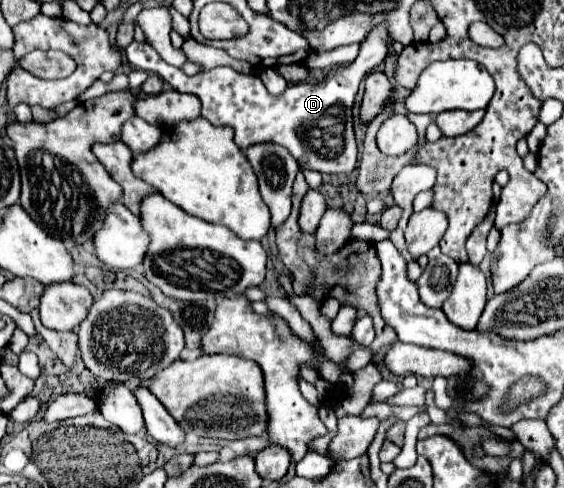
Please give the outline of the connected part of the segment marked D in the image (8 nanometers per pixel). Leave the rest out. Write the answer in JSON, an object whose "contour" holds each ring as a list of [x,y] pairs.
{"contour":[[[379,24],[371,30],[365,42],[361,42],[359,56],[349,66],[333,68],[323,82],[299,82],[289,84],[281,96],[271,96],[255,74],[241,74],[233,68],[213,68],[195,76],[183,74],[183,70],[165,64],[159,54],[145,42],[133,40],[125,56],[127,60],[145,70],[165,78],[175,90],[193,94],[201,100],[201,116],[213,126],[231,126],[235,130],[235,144],[245,150],[259,142],[277,142],[297,158],[299,166],[349,176],[357,164],[357,144],[353,134],[351,108],[359,82],[377,68],[389,52],[387,24]]]}

